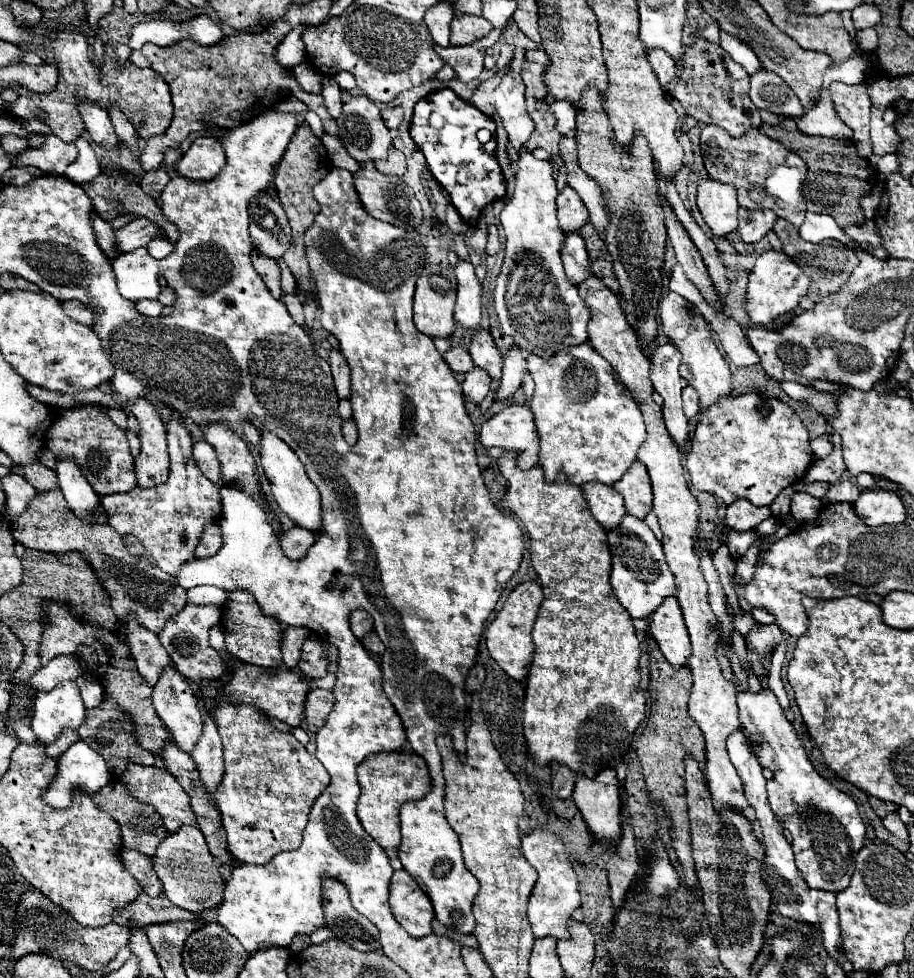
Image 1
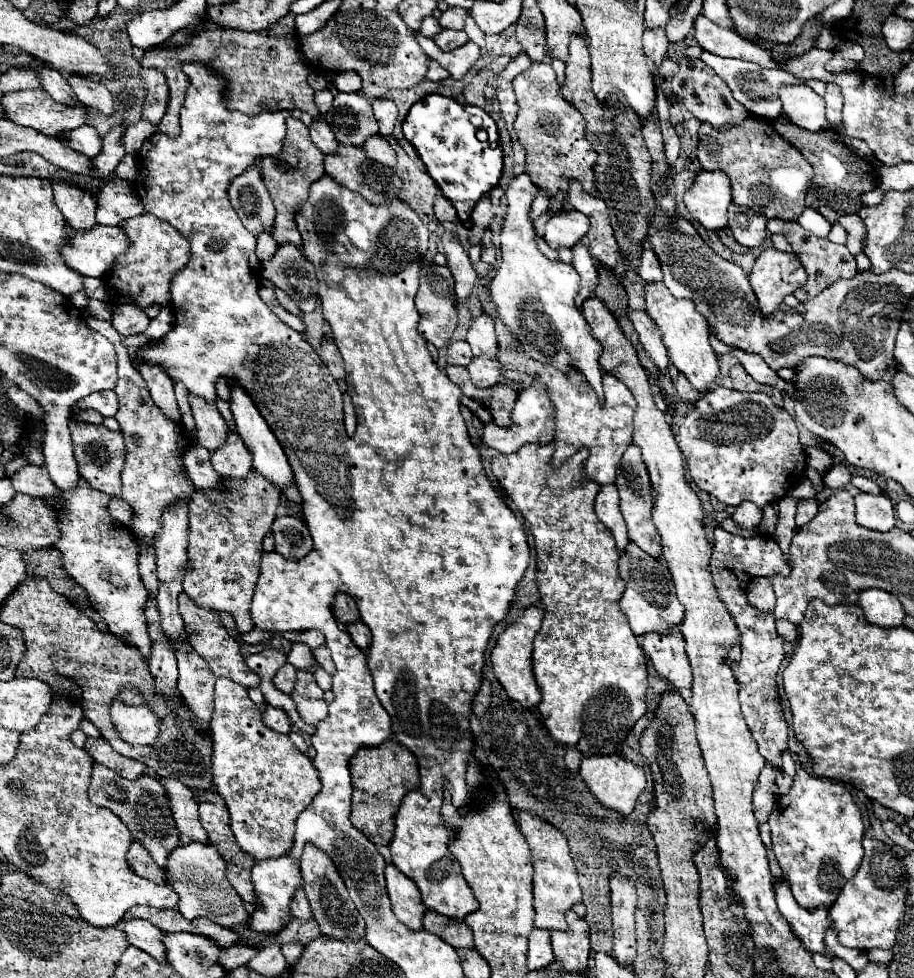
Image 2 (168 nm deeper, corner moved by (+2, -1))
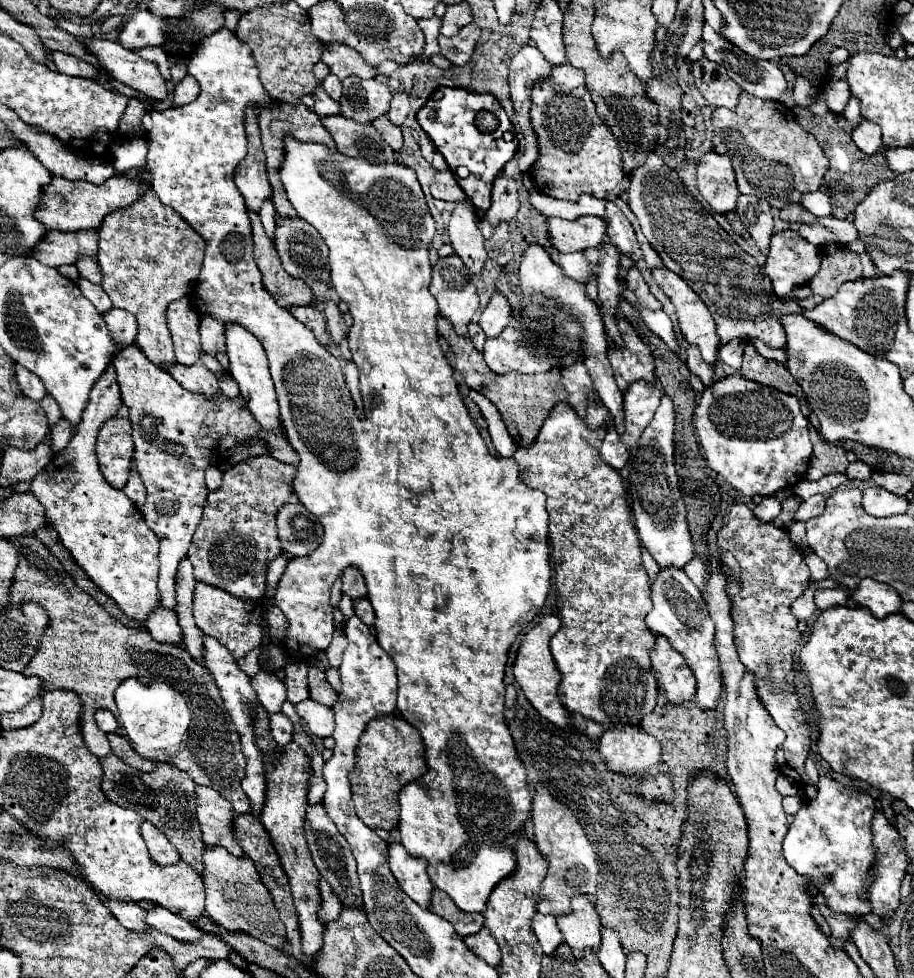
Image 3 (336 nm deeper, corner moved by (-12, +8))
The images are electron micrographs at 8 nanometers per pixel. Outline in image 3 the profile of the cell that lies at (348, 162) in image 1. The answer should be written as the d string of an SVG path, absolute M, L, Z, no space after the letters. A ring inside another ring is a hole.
M317 86L315 90L317 90L317 92L313 94L315 114L317 114L317 116L335 116L335 114L339 114L339 104L337 104L335 100L331 100L321 86Z

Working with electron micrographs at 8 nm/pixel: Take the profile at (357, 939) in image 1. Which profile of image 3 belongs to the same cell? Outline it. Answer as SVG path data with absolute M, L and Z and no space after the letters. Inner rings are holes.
M309 804L307 806L307 814L305 814L305 838L313 856L313 862L319 870L319 874L331 884L333 892L341 898L343 906L359 906L363 904L361 900L361 890L359 890L359 880L357 880L357 872L355 872L355 858L345 842L345 838L339 834L337 826L333 824L333 820L327 816L323 804Z

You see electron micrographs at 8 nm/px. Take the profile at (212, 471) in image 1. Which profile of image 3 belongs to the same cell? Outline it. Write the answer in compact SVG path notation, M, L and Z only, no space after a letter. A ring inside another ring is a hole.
M211 466L209 470L207 470L207 474L205 474L205 484L207 484L207 490L209 492L213 492L213 490L217 490L219 486L221 486L221 470L217 468L217 466Z

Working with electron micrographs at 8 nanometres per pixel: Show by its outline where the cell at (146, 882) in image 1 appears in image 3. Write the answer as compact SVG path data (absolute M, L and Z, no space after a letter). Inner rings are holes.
M141 822L139 830L141 830L141 836L155 862L159 862L163 866L179 862L179 852L175 850L175 846L171 846L171 842L167 842L165 834L159 828L155 828L151 822Z

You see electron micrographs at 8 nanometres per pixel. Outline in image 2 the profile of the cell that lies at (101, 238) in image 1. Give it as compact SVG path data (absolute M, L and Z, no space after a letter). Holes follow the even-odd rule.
M53 183L55 203L73 231L89 231L97 225L97 201L89 193L67 183Z

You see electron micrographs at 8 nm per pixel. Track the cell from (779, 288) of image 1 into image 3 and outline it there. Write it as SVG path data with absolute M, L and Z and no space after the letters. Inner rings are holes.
M781 230L771 236L771 248L765 262L765 274L773 282L779 298L785 298L793 288L807 286L819 270L819 246L813 246L793 230Z

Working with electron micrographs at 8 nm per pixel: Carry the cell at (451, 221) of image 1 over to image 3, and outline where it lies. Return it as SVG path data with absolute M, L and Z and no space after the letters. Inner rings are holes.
M443 170L443 172L435 174L433 184L431 184L431 196L445 200L445 202L465 202L467 200L465 192L457 184L451 170Z

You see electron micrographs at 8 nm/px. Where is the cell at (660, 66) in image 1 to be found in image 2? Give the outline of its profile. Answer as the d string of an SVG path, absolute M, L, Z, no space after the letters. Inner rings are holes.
M645 31L643 33L643 49L645 55L653 61L653 65L661 65L665 55L667 55L669 41L665 37L665 31Z

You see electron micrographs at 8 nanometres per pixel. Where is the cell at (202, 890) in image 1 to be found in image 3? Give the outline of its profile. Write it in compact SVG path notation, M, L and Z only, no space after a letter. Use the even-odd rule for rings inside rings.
M207 848L203 852L203 882L207 890L207 916L229 932L245 932L277 950L287 948L285 926L273 904L273 896L261 882L261 876L249 858L237 858L225 848Z

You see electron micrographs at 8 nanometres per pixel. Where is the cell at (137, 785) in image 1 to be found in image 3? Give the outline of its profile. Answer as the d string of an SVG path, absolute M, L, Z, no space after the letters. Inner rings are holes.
M197 786L197 820L201 824L203 842L207 846L223 846L235 856L245 856L243 848L233 836L233 806L217 790Z

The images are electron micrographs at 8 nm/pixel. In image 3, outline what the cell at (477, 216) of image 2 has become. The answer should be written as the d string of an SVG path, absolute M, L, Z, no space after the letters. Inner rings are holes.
M497 176L491 188L491 208L485 212L485 218L491 226L497 226L503 220L515 218L519 210L519 194L517 182L507 176Z

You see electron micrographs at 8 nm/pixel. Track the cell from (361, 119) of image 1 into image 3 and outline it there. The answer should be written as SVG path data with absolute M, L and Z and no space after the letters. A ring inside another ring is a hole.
M349 76L343 80L343 96L339 100L345 118L359 124L373 122L375 118L387 114L391 92L385 82L375 78L363 80L359 76Z

